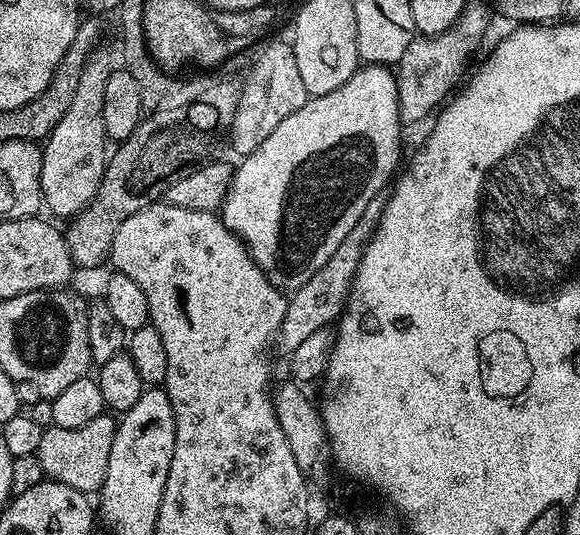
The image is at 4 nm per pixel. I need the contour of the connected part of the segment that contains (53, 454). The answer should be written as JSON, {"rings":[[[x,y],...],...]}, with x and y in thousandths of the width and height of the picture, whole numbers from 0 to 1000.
{"rings":[[[181,770],[155,785],[155,793],[141,793],[141,800],[81,798],[72,830],[66,830],[60,847],[78,888],[91,901],[105,901],[153,927],[164,925],[183,897],[183,873],[190,862],[190,836],[197,830],[200,793],[202,783]]]}

